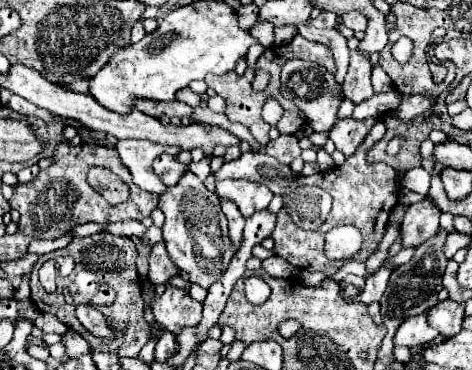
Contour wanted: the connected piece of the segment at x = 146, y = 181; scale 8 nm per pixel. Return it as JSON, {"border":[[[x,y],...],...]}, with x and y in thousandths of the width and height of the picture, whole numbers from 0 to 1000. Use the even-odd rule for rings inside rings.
{"border":[[[265,376],[244,392],[244,408],[252,414],[261,446],[282,473],[282,495],[316,522],[345,522],[350,500],[337,495],[337,484],[324,473],[324,430],[343,414],[375,422],[383,408],[379,395],[333,392],[324,381],[290,381],[290,376]]]}

